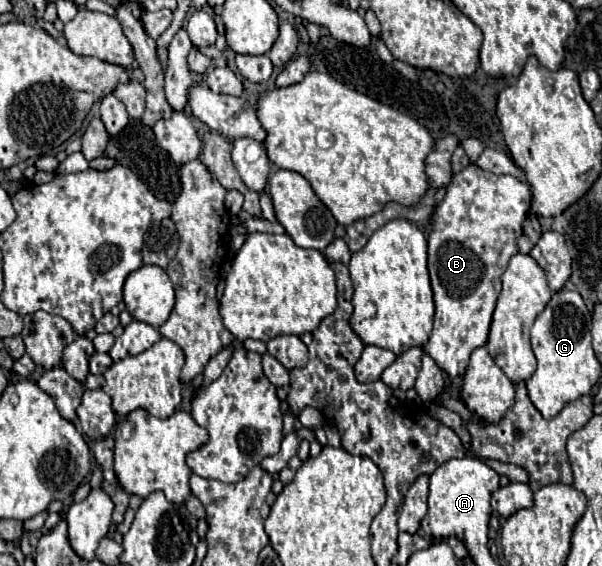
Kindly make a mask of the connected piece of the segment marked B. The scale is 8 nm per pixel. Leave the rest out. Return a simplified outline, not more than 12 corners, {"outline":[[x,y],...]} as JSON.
{"outline":[[469,164],[429,234],[435,322],[451,378],[487,344],[519,252],[527,182]]}

